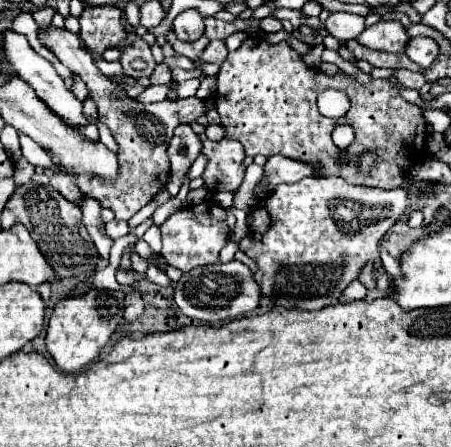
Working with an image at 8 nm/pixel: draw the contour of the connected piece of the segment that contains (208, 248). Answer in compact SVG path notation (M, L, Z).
M202 201L200 205L190 205L186 209L176 211L160 225L160 229L162 229L160 255L168 261L168 265L184 273L192 271L198 265L218 263L218 253L230 237L230 229L226 225L226 209L212 201Z

